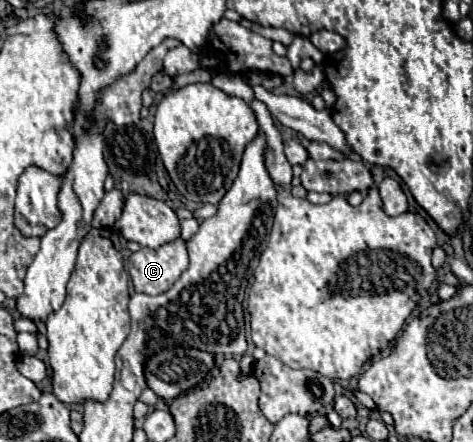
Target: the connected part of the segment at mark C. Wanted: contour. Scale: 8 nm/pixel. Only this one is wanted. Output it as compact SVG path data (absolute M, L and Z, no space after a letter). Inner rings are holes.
M178 238L156 250L140 248L130 256L128 262L136 292L162 294L188 268L188 252L184 240Z

